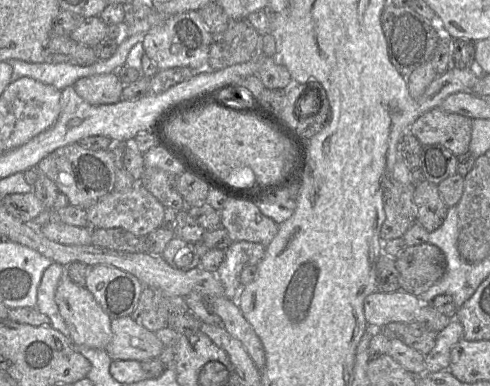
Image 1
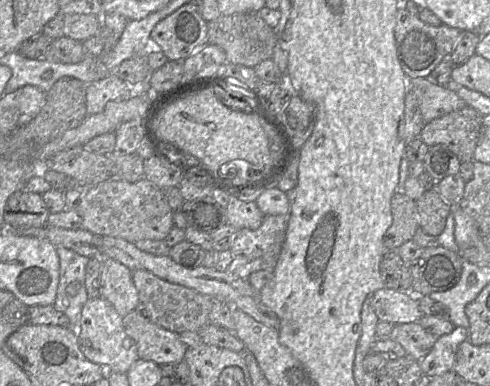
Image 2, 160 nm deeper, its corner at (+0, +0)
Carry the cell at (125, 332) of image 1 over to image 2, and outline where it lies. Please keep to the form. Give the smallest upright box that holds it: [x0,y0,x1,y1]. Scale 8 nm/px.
[122,309,188,365]

